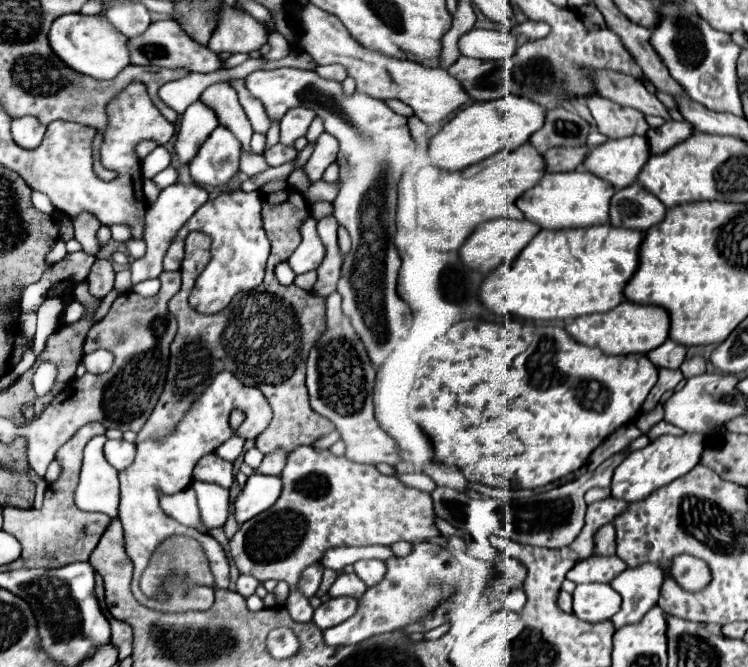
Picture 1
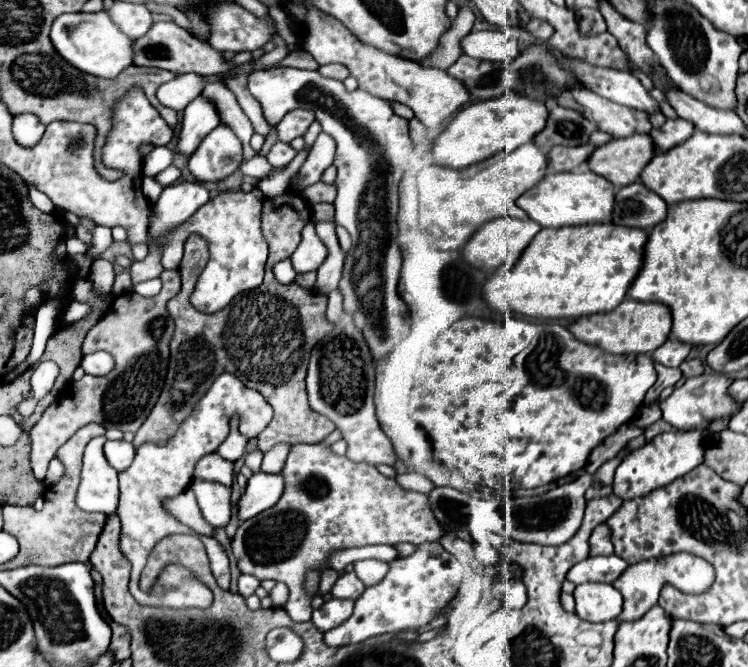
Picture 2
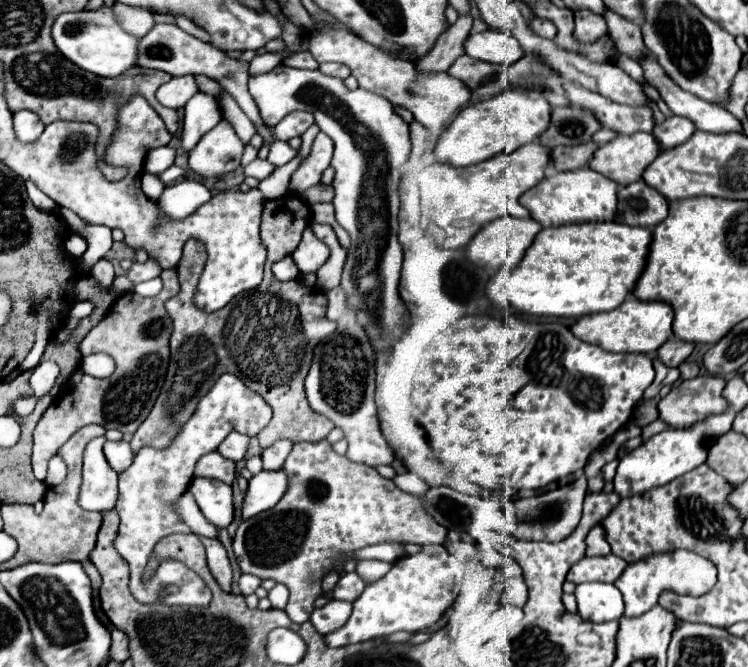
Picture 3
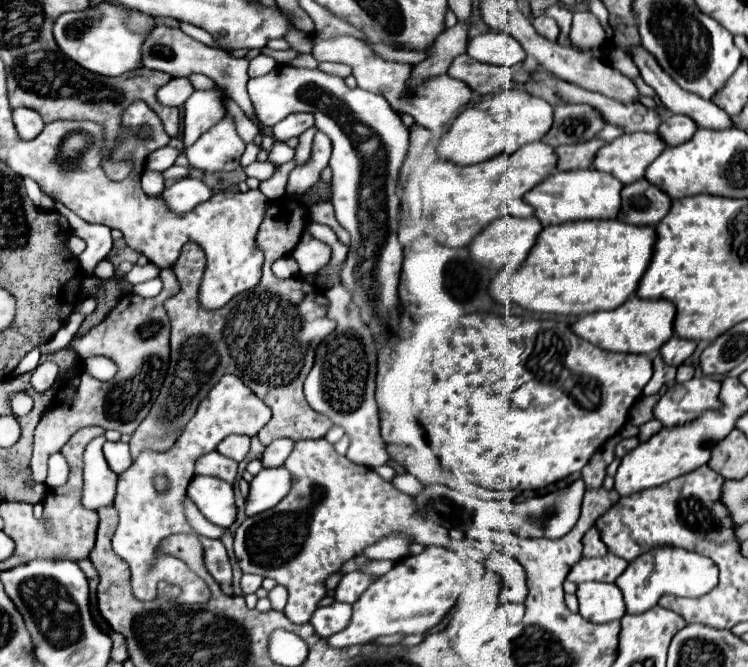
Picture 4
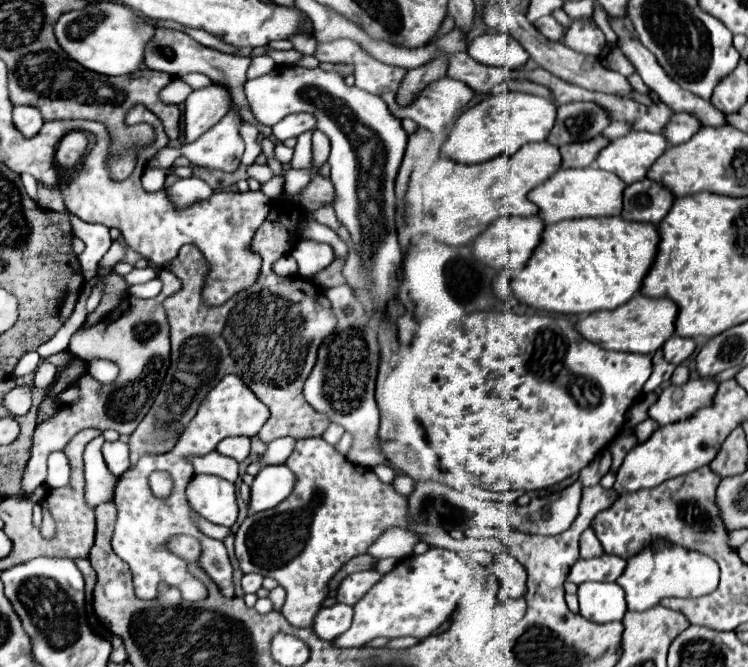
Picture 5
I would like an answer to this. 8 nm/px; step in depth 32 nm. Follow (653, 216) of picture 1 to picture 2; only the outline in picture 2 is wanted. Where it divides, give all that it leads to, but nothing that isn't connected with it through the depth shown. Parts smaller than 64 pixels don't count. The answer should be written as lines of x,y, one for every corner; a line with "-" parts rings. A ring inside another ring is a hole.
634,182
616,192
612,222
618,226
648,230
666,218
666,204
642,182

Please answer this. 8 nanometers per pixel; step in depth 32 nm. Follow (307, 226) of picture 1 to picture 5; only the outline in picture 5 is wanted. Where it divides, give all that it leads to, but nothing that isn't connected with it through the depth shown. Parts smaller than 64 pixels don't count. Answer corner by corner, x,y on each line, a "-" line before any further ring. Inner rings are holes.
306,238
298,240
290,254
298,262
298,274
304,278
312,278
316,272
324,270
334,260
334,252
328,244
306,240

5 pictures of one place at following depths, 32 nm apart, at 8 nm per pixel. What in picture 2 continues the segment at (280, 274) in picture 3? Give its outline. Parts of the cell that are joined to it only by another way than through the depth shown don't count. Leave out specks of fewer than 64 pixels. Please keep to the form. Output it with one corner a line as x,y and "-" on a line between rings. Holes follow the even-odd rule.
284,260
284,262
278,262
276,266
274,266
274,276
282,282
282,284
290,284
290,282
294,282
294,278
296,278
296,272
292,270
292,264
290,264
290,260

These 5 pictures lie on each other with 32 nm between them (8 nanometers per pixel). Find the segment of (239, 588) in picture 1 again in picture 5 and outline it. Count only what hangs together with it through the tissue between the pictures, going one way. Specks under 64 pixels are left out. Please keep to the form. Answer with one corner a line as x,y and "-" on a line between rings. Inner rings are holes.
244,574
244,578
242,578
242,588
244,588
244,592
246,594
250,594
250,592
256,592
260,586
262,586
262,576
258,576
258,574

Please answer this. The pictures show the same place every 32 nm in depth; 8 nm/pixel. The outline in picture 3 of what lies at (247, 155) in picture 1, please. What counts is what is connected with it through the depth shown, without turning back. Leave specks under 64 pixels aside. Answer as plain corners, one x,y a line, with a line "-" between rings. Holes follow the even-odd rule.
256,158
256,160
252,160
250,164
246,164
242,170
244,170
246,176
254,176
254,178
258,178
258,180
264,180
264,178
268,178
268,176
274,172
274,166
272,166
268,160

